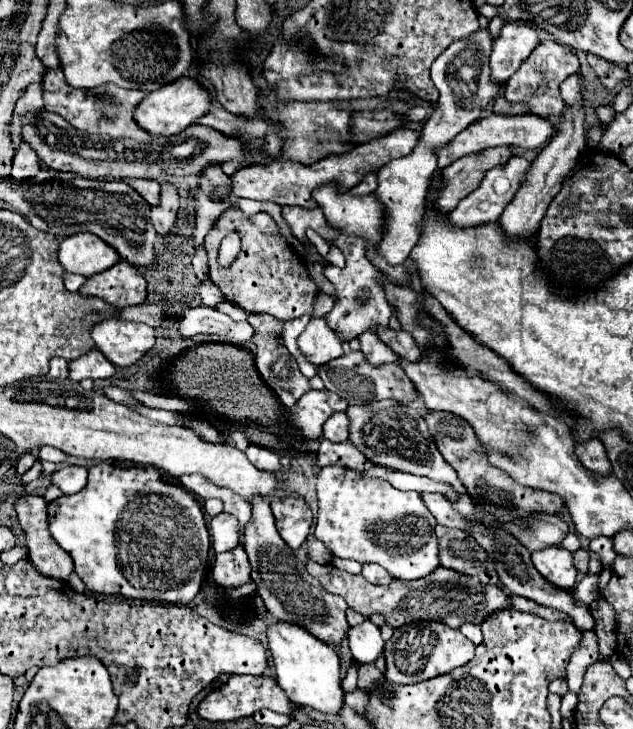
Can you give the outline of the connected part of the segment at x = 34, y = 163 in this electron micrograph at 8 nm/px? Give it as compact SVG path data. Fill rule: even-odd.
M24 140L20 142L20 148L16 150L14 164L12 164L12 178L24 180L24 178L34 178L40 170L40 160L38 154L26 144Z

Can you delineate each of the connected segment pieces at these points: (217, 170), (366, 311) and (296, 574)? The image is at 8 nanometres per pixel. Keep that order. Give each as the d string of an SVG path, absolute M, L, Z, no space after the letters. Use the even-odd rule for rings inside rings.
M218 164L206 168L200 178L200 188L206 196L210 196L210 188L226 188L226 184L230 184L230 176L226 176Z
M338 236L334 242L342 254L346 256L346 266L336 268L336 266L326 266L324 276L336 284L338 288L338 300L332 308L332 312L326 314L326 320L332 330L342 334L342 340L350 340L354 336L360 336L364 330L376 330L376 324L388 324L388 318L392 314L390 304L386 300L386 294L382 292L382 284L378 286L378 280L382 280L382 272L370 264L370 258L366 258L366 240L358 236Z
M264 498L252 500L252 518L246 524L244 536L246 536L244 540L246 552L252 564L252 582L256 582L258 594L262 596L266 610L278 622L298 624L318 640L330 646L338 646L346 638L346 630L350 630L350 624L346 622L348 604L342 596L326 592L318 584L318 580L314 580L314 576L308 574L308 570L296 558L296 554L286 546L286 542L280 538L274 526L274 516L270 512L268 500Z

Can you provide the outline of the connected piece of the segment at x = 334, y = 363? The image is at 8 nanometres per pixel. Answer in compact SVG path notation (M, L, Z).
M360 350L334 358L330 360L330 364L322 364L322 368L318 368L318 376L324 380L326 390L342 396L344 400L348 400L348 404L370 404L374 400L384 398L392 398L398 402L412 402L418 396L412 380L406 376L406 372L400 368L398 362L374 368L374 364L370 364Z

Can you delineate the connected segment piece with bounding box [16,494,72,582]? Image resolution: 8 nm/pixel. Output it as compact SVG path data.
M26 494L16 502L20 526L26 532L28 558L34 568L38 568L38 572L42 572L44 576L68 582L68 576L72 572L72 560L62 548L58 548L58 544L54 544L48 532L46 506L48 502L42 496L32 494Z

